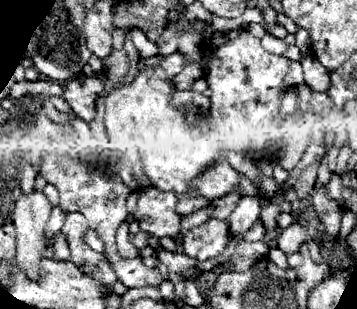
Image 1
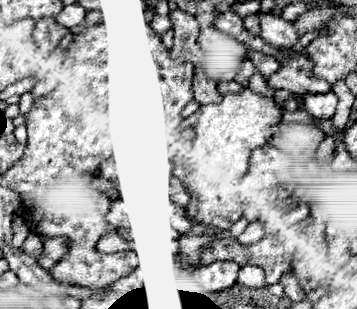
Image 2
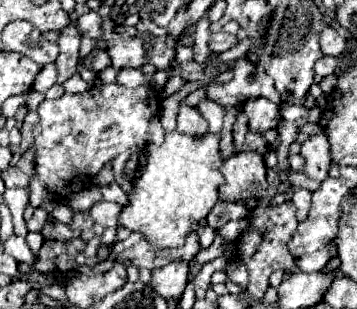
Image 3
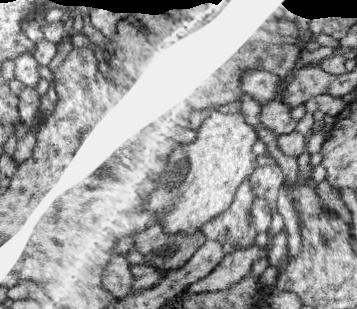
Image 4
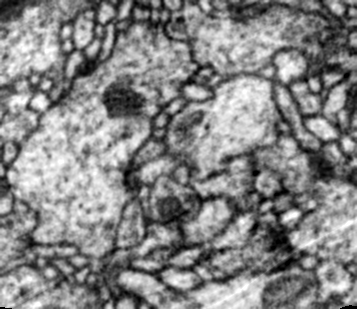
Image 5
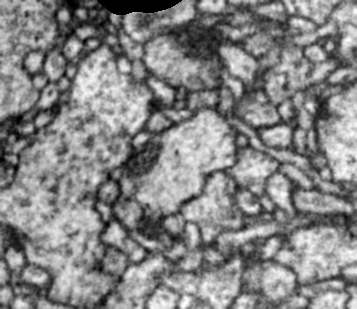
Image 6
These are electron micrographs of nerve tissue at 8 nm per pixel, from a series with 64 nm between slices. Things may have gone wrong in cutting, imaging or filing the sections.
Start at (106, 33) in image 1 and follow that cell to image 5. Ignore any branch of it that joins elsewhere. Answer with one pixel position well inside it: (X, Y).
(74, 176)

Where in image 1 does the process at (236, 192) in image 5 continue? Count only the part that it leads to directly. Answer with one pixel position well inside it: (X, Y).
(155, 211)

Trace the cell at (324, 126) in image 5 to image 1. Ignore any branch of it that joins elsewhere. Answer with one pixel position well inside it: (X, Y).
(210, 240)

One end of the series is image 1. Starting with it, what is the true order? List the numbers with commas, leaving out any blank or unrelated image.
1, 3, 2, 6, 4, 5

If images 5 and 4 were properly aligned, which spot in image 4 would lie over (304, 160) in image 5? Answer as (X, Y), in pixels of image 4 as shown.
(278, 181)

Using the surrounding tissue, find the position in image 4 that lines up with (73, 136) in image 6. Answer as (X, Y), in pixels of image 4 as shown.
(64, 152)

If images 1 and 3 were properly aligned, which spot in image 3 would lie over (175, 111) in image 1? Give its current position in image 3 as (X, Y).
(140, 187)

